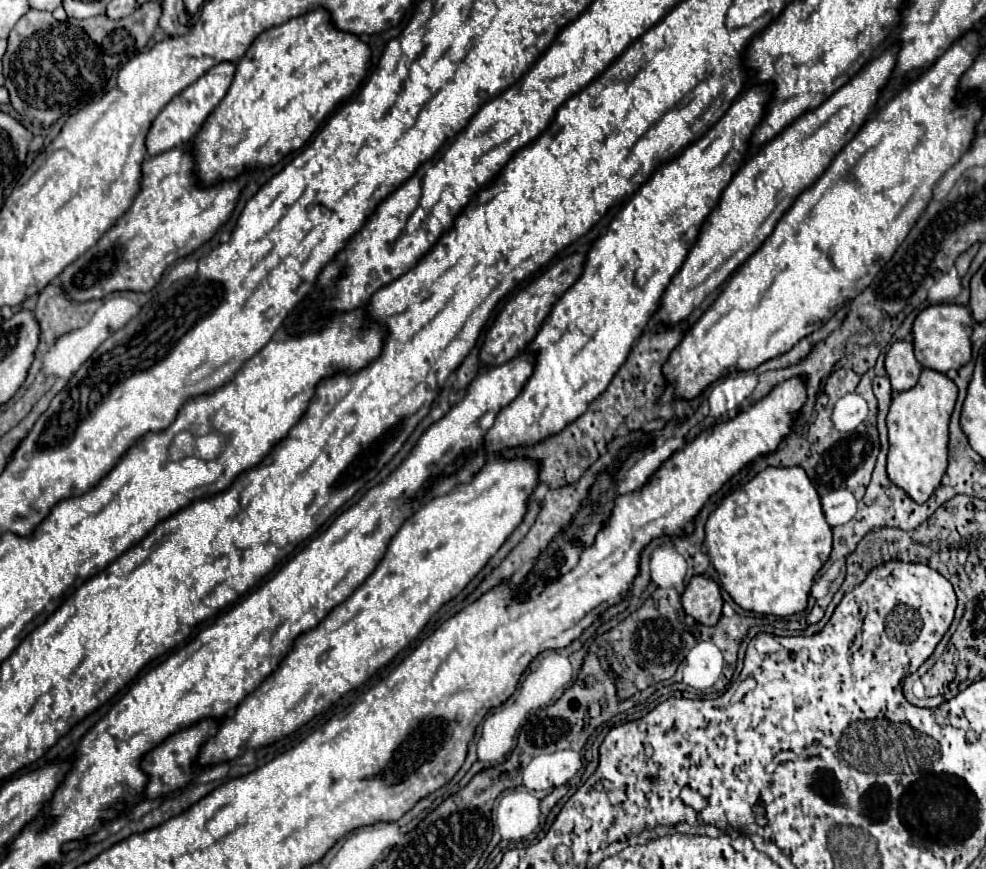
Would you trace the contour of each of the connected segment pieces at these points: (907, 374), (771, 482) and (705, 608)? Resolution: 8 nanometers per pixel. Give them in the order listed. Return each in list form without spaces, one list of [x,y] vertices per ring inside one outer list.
[[[897,341],[889,347],[885,355],[885,367],[891,377],[891,387],[897,393],[915,387],[923,371],[921,363],[913,353],[913,343],[909,341]]]
[[[767,467],[741,491],[727,495],[709,515],[705,523],[705,547],[719,575],[721,587],[739,607],[761,615],[787,617],[805,611],[811,587],[831,555],[833,533],[825,521],[819,493],[811,485],[807,473],[801,467]]]
[[[695,575],[681,595],[681,603],[685,613],[695,621],[703,625],[715,625],[721,617],[723,607],[721,587],[705,575]]]

